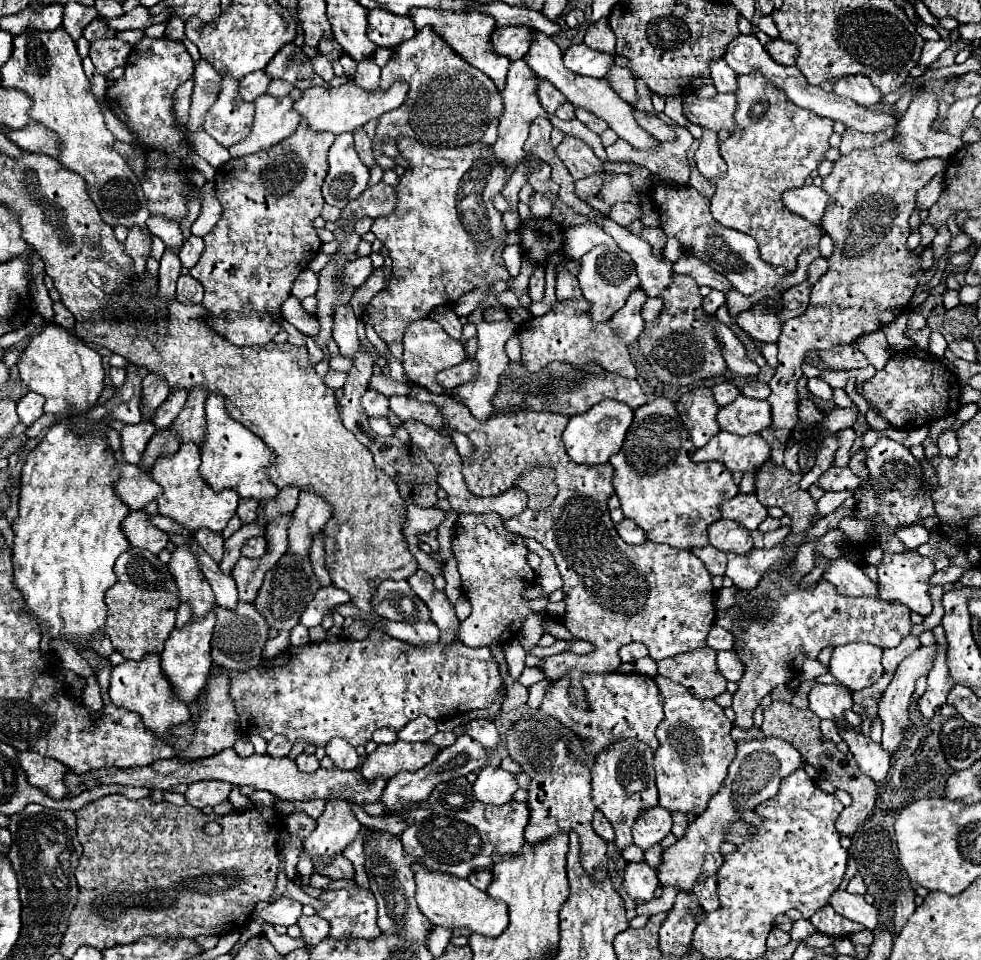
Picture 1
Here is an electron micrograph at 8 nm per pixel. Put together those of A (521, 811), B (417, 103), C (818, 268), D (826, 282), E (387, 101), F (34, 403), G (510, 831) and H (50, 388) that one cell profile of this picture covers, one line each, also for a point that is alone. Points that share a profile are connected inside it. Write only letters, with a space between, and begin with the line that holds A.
A G
B
C
D
E
F
H

